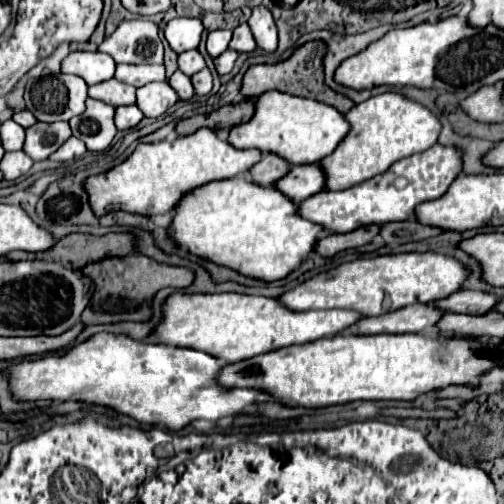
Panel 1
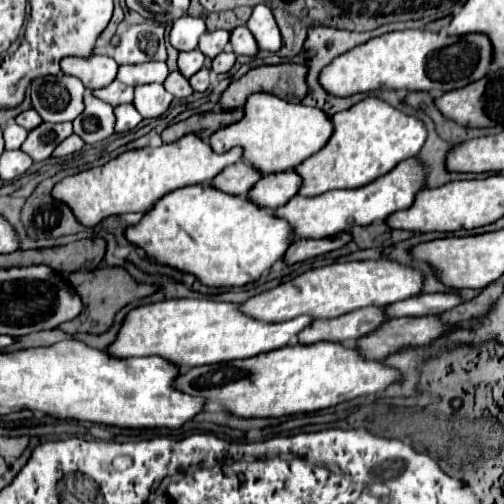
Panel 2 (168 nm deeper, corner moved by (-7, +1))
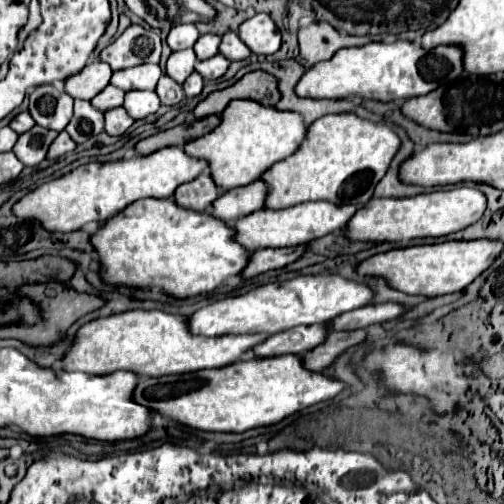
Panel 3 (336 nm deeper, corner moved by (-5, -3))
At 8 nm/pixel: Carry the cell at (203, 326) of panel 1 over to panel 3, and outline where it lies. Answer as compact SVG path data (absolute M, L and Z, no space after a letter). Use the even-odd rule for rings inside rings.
M133 309L111 317L95 319L83 325L77 333L77 341L63 359L65 371L85 371L105 375L109 371L135 371L139 377L161 377L173 373L189 373L213 367L225 367L239 361L245 353L253 351L257 343L269 339L267 333L253 335L219 335L205 337L195 335L189 329L187 315L173 315L159 309Z

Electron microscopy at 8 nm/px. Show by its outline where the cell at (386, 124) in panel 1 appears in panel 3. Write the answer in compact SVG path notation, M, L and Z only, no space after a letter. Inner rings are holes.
M355 113L325 115L309 125L307 137L295 155L283 159L261 177L269 183L265 207L285 209L305 201L367 203L399 149L399 135L385 123L373 123Z

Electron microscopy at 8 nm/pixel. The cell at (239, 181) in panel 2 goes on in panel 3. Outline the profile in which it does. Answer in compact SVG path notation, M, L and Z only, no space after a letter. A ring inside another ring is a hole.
M203 173L197 179L177 187L173 199L181 205L181 207L189 207L195 211L209 211L209 207L213 205L213 201L217 197L221 197L225 191L221 187L217 187L217 183L213 183L211 173Z

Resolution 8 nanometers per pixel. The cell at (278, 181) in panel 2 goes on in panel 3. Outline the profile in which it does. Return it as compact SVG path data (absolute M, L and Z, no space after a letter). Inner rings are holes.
M255 181L245 187L229 189L225 191L215 203L213 203L213 215L223 219L225 223L235 223L241 217L249 215L251 211L265 209L265 199L267 199L267 183L265 181Z

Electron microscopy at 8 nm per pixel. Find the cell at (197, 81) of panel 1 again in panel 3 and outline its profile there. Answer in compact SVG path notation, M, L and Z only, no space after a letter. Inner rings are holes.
M193 71L193 73L187 77L187 81L183 83L183 91L185 91L187 97L197 97L197 95L201 95L201 91L203 91L203 77L201 77L197 71Z

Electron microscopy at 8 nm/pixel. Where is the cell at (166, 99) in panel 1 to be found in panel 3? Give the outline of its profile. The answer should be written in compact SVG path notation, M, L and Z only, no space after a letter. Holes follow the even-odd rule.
M129 91L125 95L123 107L127 109L127 113L133 119L145 119L145 117L159 111L161 101L159 101L155 91Z

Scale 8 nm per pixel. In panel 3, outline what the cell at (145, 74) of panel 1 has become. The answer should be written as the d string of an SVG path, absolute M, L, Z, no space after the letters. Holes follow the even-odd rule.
M141 65L141 67L129 67L125 71L115 71L111 77L111 85L133 91L133 89L149 89L153 91L157 87L157 81L161 79L161 67L159 65Z

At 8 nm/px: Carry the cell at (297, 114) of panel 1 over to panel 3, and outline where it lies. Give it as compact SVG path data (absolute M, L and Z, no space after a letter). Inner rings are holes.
M249 99L229 103L221 117L223 121L217 129L213 129L209 135L203 135L201 139L189 141L185 151L191 157L209 161L213 181L223 187L223 191L261 179L269 167L293 155L307 135L307 123L301 119L301 115L293 111L277 111L275 107L265 107Z

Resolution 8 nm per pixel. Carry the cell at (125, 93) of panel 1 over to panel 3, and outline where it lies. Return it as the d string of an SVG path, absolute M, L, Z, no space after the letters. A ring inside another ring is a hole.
M107 85L99 95L95 95L91 99L91 103L99 111L109 111L113 107L121 107L123 105L123 97L125 97L125 93L121 89L117 89L113 85Z

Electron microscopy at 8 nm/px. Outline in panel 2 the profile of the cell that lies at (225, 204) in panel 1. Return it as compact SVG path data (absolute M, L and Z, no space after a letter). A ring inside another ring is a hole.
M191 185L175 189L157 199L157 203L141 217L139 223L125 229L125 237L135 247L143 249L147 259L183 273L191 273L207 287L239 287L257 281L277 261L283 259L291 243L291 227L283 219L275 219L273 213L253 205L247 197L227 195L209 185Z

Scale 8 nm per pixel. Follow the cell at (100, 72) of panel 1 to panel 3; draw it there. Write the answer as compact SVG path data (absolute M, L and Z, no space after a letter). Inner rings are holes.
M93 61L83 71L71 75L65 79L65 91L73 99L93 99L97 93L101 93L111 79L111 67L103 61Z

